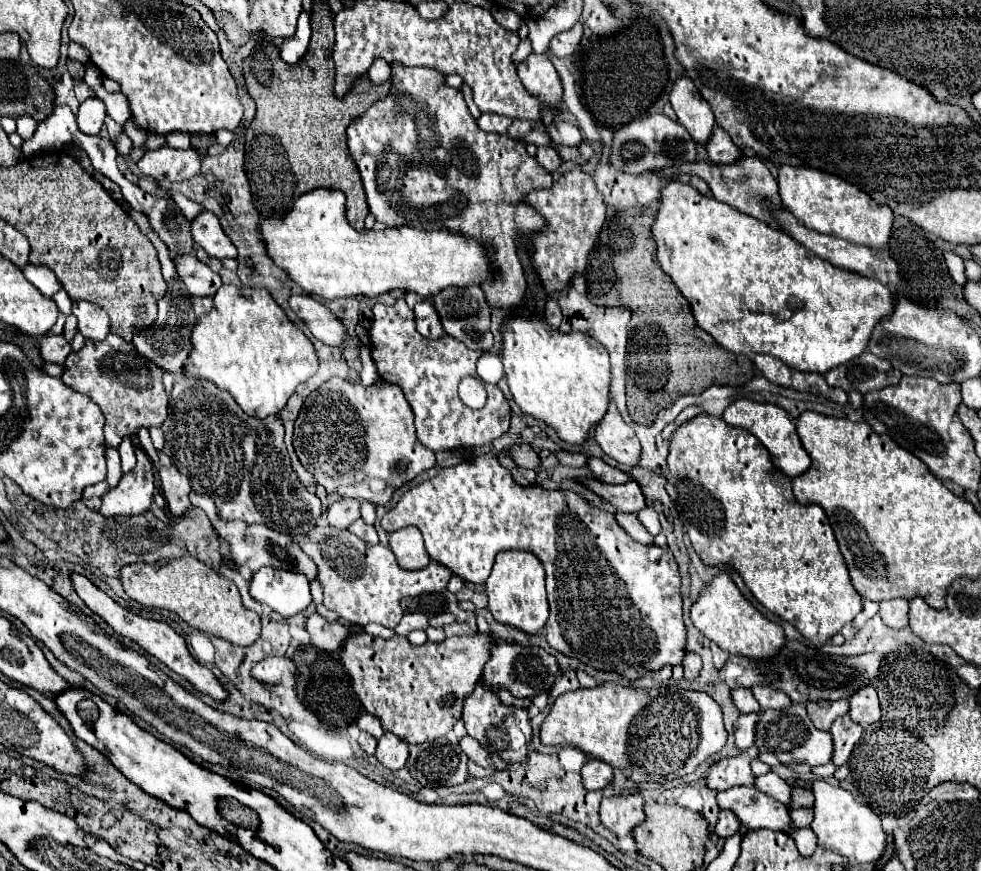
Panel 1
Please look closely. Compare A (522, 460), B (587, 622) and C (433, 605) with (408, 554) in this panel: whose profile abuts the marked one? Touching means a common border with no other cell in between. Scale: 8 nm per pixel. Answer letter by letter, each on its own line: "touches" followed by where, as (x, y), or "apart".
A: apart
B: touches (422, 537)
C: apart

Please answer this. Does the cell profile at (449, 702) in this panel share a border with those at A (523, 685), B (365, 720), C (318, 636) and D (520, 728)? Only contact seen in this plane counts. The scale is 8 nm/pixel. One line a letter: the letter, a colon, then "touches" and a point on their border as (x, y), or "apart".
A: touches (488, 660)
B: touches (377, 717)
C: touches (343, 644)
D: touches (465, 696)

